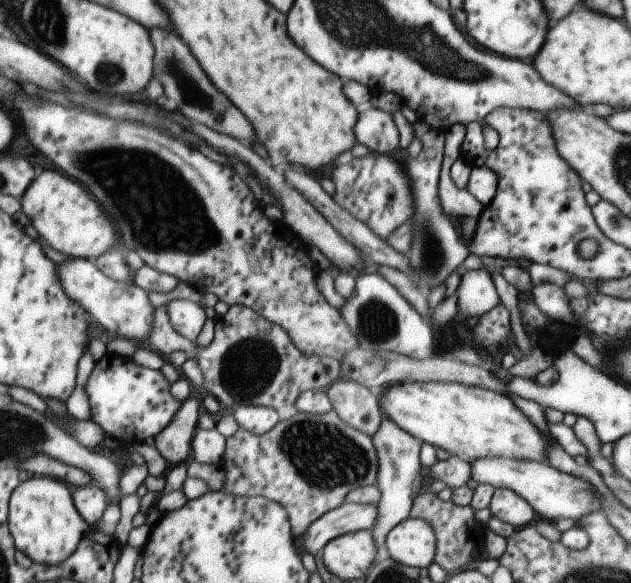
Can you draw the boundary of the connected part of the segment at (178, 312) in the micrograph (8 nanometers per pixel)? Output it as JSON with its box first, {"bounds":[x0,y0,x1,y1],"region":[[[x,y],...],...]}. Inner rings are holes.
{"bounds":[168,299,210,341],"region":[[[177,299],[168,304],[173,327],[185,337],[197,341],[210,319],[204,307],[199,301],[188,299]]]}

